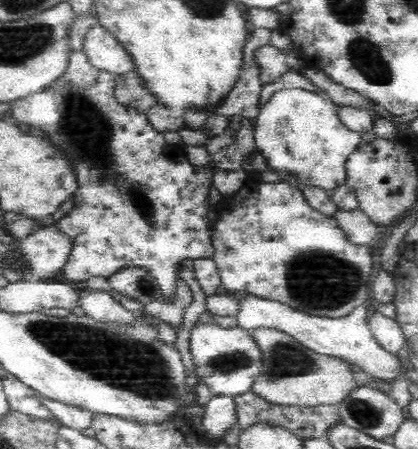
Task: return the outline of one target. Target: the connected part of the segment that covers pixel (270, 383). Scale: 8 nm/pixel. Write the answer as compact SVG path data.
M264 327L249 331L263 350L264 373L252 392L280 405L316 407L340 405L361 387L354 369L343 360L313 351L297 338L279 328Z

